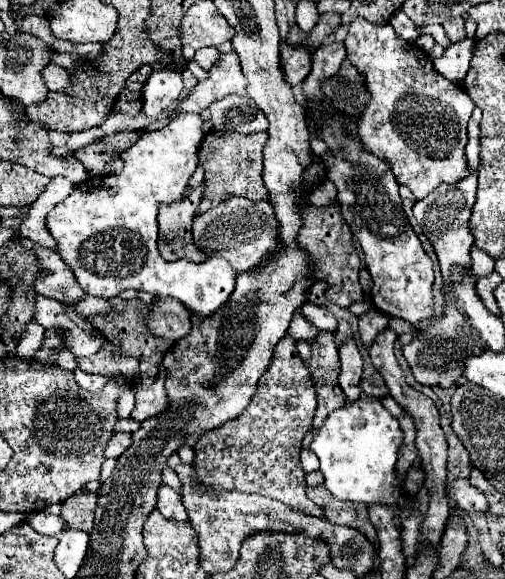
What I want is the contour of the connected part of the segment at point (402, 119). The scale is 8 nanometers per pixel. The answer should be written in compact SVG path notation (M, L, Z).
M355 17L349 35L345 39L347 47L347 59L361 75L365 75L365 87L371 95L367 101L357 133L363 139L363 145L375 153L377 157L385 159L391 165L391 171L399 185L405 185L411 189L411 193L417 199L425 199L431 191L435 191L443 183L457 183L467 177L467 121L475 109L475 103L469 99L469 95L459 89L457 85L449 83L441 75L433 71L431 59L421 53L421 49L413 43L407 43L395 35L393 27L389 23L385 25L373 25L363 17Z

